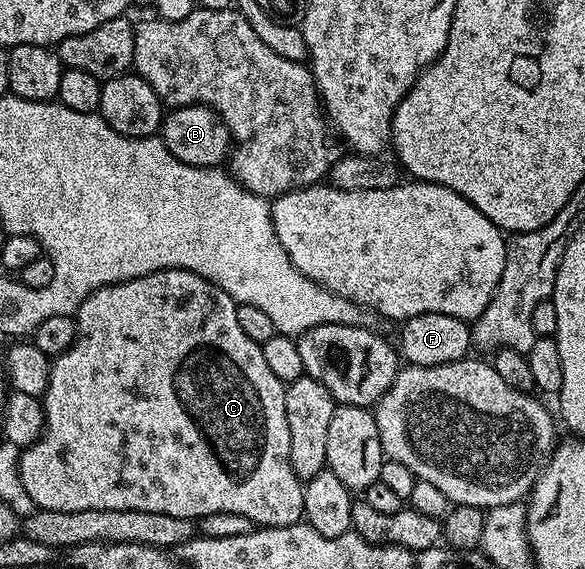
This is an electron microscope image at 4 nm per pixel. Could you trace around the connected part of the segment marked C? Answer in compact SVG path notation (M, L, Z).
M164 269L139 279L96 289L77 308L77 340L66 353L52 358L49 382L43 398L45 429L38 441L20 450L17 465L23 488L37 509L51 511L87 511L114 509L115 511L159 511L159 515L175 515L200 519L213 512L230 512L251 519L254 526L270 529L298 524L305 508L303 483L291 467L291 427L287 427L285 406L286 382L275 379L270 365L263 359L261 345L250 339L239 327L235 316L237 302L215 283L182 269Z

